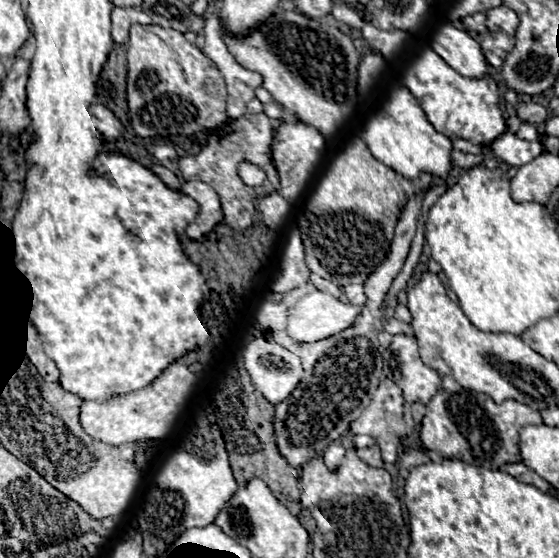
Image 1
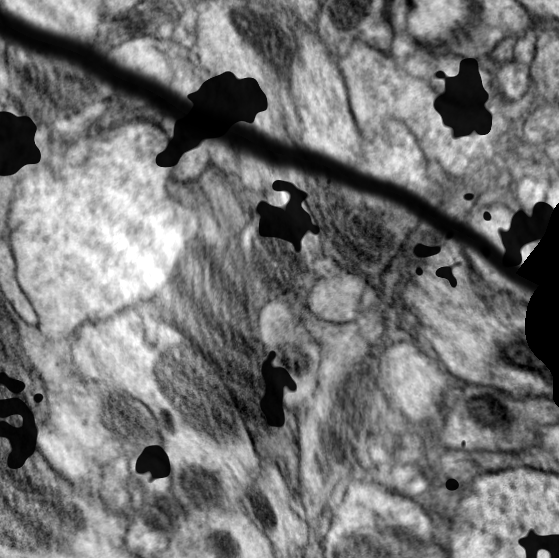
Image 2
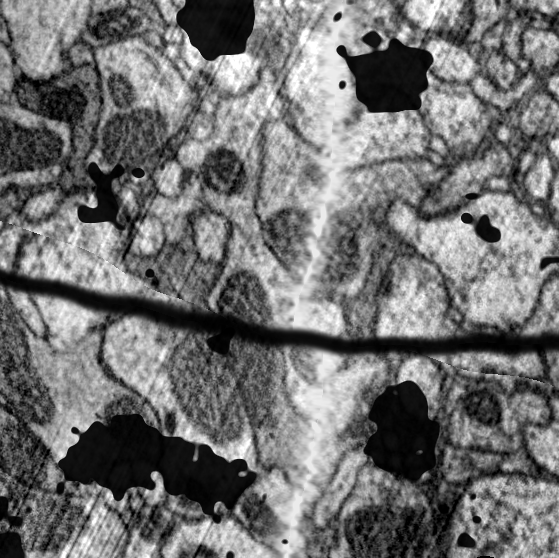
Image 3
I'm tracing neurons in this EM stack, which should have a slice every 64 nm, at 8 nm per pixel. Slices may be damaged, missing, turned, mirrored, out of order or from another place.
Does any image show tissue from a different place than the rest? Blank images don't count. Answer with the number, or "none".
none

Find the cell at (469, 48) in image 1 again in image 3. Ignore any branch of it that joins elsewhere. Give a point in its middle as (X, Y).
(450, 60)

